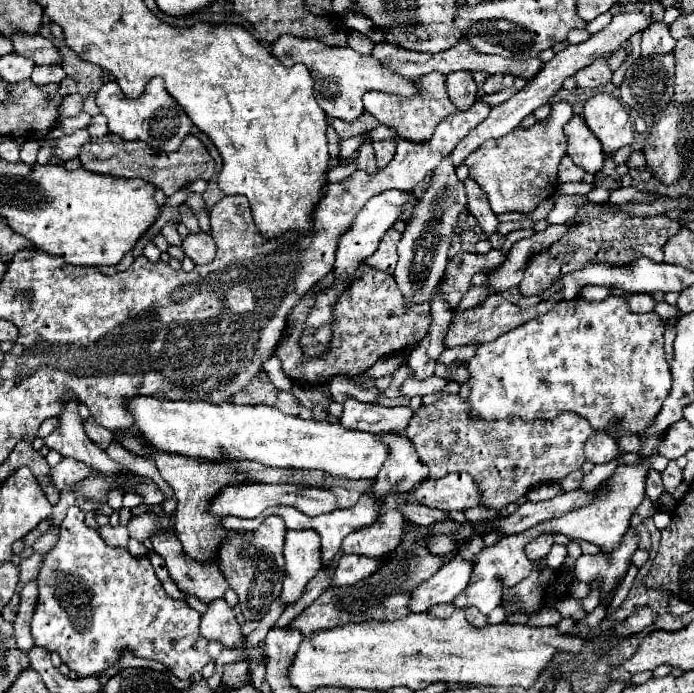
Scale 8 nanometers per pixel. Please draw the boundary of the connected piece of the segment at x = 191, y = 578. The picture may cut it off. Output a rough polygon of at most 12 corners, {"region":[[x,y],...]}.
{"region":[[176,534],[152,538],[182,592],[204,604],[230,586],[218,566],[188,558]]}

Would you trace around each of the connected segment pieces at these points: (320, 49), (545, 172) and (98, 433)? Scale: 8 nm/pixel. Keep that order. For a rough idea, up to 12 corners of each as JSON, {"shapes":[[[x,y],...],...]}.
{"shapes":[[[282,36],[272,54],[308,66],[316,102],[354,122],[370,90],[414,96],[414,80],[352,48]],[[568,102],[466,158],[492,212],[532,212],[558,188]],[[92,418],[84,422],[84,430],[102,450],[110,446],[114,434],[96,424]]]}

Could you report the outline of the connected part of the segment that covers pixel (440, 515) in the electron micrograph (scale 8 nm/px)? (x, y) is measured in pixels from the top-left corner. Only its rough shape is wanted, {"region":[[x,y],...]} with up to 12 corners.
{"region":[[422,504],[400,506],[406,520],[420,526],[438,524],[450,518]]}

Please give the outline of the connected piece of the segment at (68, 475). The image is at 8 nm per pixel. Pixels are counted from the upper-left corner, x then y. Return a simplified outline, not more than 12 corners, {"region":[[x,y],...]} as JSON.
{"region":[[64,458],[50,470],[56,490],[92,476],[78,460]]}

